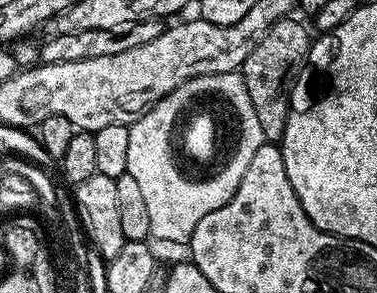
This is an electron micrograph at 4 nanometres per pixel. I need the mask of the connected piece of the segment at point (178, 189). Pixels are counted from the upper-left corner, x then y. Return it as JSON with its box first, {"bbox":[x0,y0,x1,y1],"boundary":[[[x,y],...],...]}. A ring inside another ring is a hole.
{"bbox":[127,72,264,242],"boundary":[[[241,72],[221,73],[220,75],[204,75],[176,87],[176,91],[160,99],[147,113],[142,114],[130,126],[128,135],[128,167],[127,173],[136,179],[148,206],[148,216],[152,222],[151,238],[158,241],[189,242],[192,231],[196,231],[200,219],[204,215],[212,215],[216,207],[224,207],[232,195],[236,195],[236,187],[240,187],[240,179],[244,179],[244,171],[248,171],[248,162],[264,143],[260,122],[256,119],[256,110],[252,108],[252,99],[248,96],[248,87],[244,83]],[[202,89],[218,89],[218,93],[226,93],[234,105],[238,105],[238,113],[242,113],[242,149],[238,149],[238,157],[230,161],[230,169],[218,177],[218,181],[206,181],[206,185],[190,185],[190,181],[182,181],[178,173],[174,173],[174,165],[170,165],[170,153],[166,153],[166,133],[170,133],[170,121],[175,121],[174,109],[190,97],[190,93],[202,93]]]}

